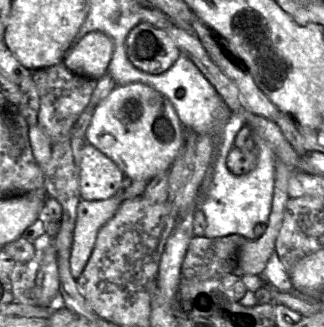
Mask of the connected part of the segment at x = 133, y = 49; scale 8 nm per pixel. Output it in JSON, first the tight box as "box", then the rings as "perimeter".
{"box":[126,22,181,74],"perimeter":[[[147,22],[130,30],[126,53],[134,67],[148,74],[167,71],[181,55],[178,45],[165,30]]]}

